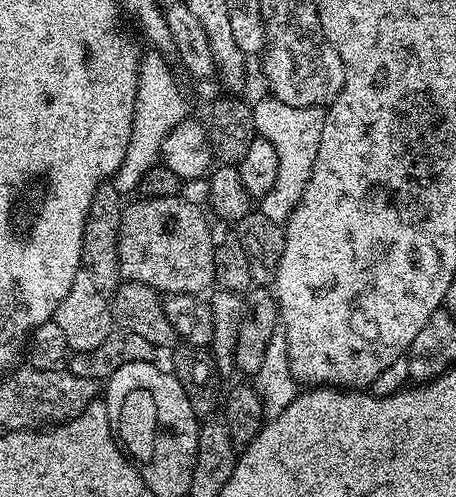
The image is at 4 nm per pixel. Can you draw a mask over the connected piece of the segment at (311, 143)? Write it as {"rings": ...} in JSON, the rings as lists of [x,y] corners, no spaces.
{"rings":[[[275,101],[252,107],[257,136],[270,141],[270,145],[274,145],[274,153],[278,153],[278,177],[270,193],[266,193],[266,197],[258,203],[259,214],[270,217],[270,221],[287,224],[293,209],[298,205],[306,189],[306,181],[310,181],[314,157],[318,157],[318,141],[322,141],[325,114],[325,108],[322,107],[291,107]]]}

